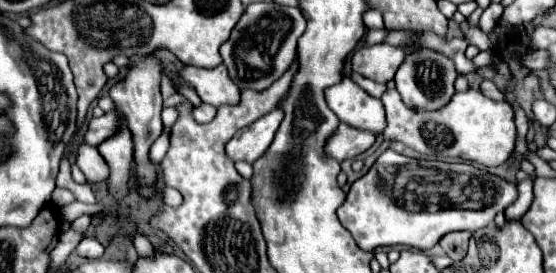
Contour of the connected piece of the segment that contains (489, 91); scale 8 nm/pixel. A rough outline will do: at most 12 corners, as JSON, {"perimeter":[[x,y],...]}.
{"perimeter":[[493,81],[481,83],[481,93],[493,101],[505,101],[505,95]]}

